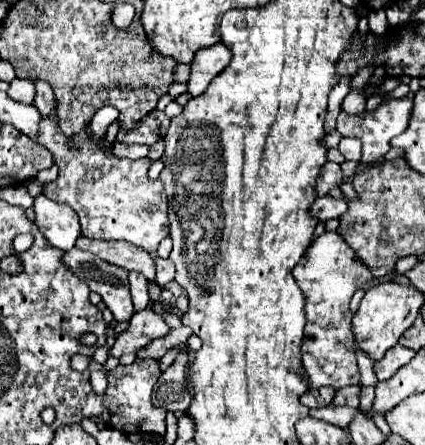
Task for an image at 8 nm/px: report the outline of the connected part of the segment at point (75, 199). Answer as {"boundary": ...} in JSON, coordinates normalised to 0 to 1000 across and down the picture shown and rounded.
{"boundary":[[[132,258],[94,263],[85,321],[113,330],[113,339],[127,348],[127,366],[136,371],[132,407],[104,411],[99,434],[127,452],[165,461],[184,479],[198,533],[245,542],[301,542],[311,551],[339,555],[367,587],[367,636],[386,645],[409,631],[414,609],[405,587],[386,587],[367,573],[372,546],[400,519],[395,438],[386,434],[386,411],[376,402],[348,398],[348,380],[358,371],[348,353],[320,362],[273,353],[264,326],[240,330],[242,312],[228,315],[212,306],[209,279],[212,274],[169,317],[160,317],[136,285]]]}

